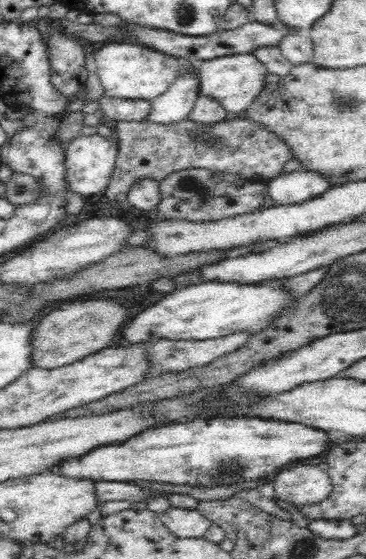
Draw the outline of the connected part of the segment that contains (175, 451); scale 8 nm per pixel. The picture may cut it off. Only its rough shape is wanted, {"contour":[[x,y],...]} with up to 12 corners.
{"contour":[[253,415],[194,417],[48,471],[75,480],[228,486],[330,447]]}

